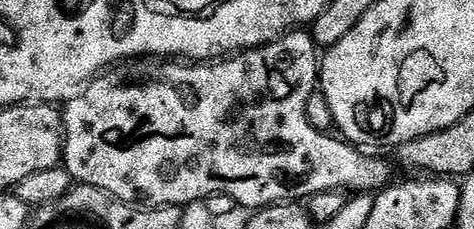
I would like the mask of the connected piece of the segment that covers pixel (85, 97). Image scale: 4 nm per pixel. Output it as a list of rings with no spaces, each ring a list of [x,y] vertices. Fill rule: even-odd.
[[[305,30],[286,32],[270,44],[262,44],[260,48],[246,48],[216,62],[166,62],[161,58],[137,58],[132,62],[121,62],[90,80],[64,105],[63,166],[78,185],[90,184],[92,188],[102,188],[104,192],[110,192],[118,200],[144,202],[149,206],[186,206],[196,204],[209,196],[229,195],[236,205],[260,210],[270,204],[301,202],[304,201],[304,196],[317,196],[320,192],[333,192],[336,188],[346,188],[346,193],[349,194],[376,193],[384,189],[394,179],[392,163],[389,165],[387,161],[377,157],[380,155],[366,154],[360,147],[342,139],[336,140],[330,134],[317,132],[316,128],[311,126],[307,116],[307,102],[318,88],[319,45]]]

